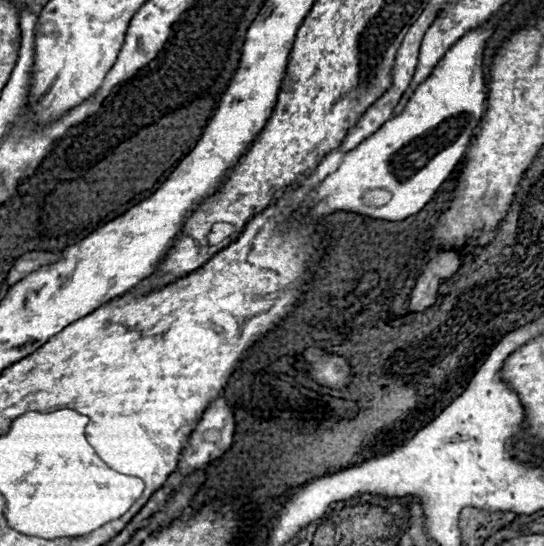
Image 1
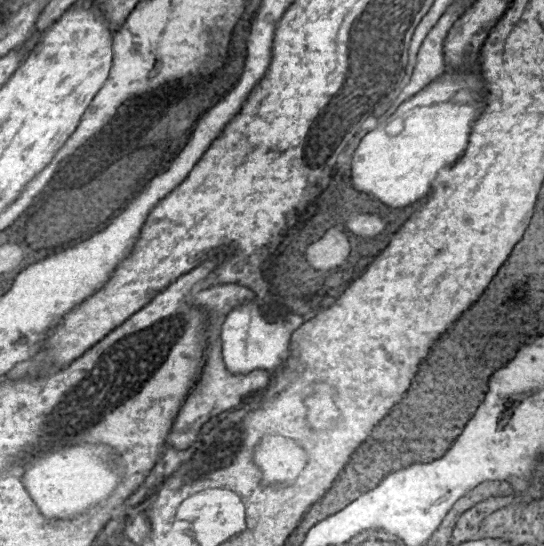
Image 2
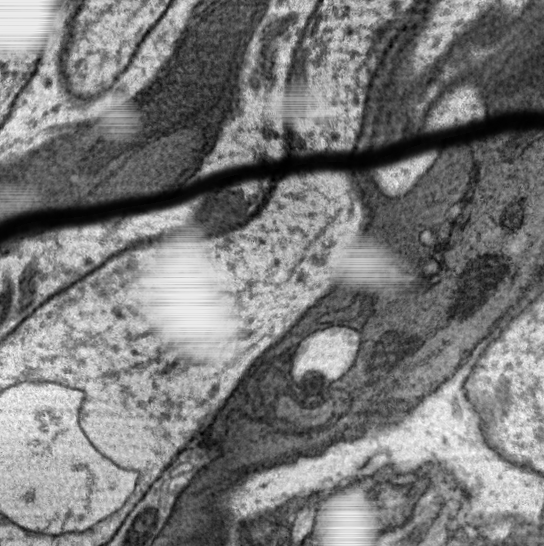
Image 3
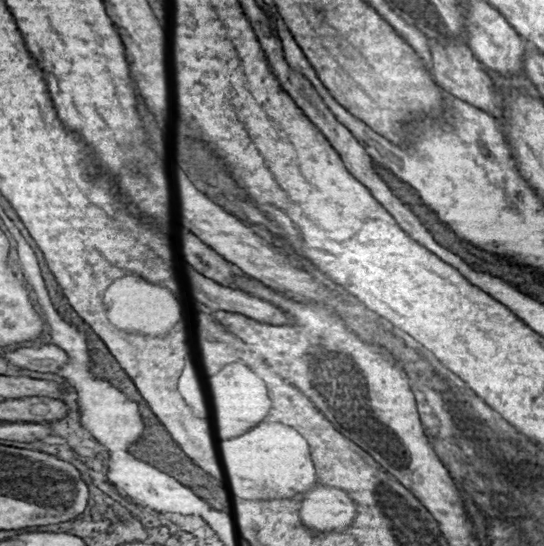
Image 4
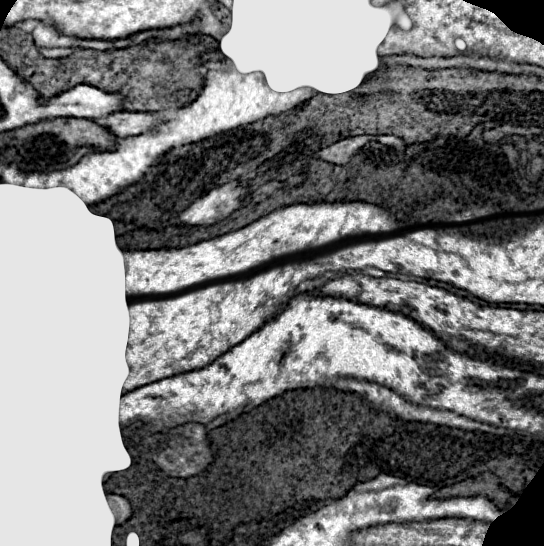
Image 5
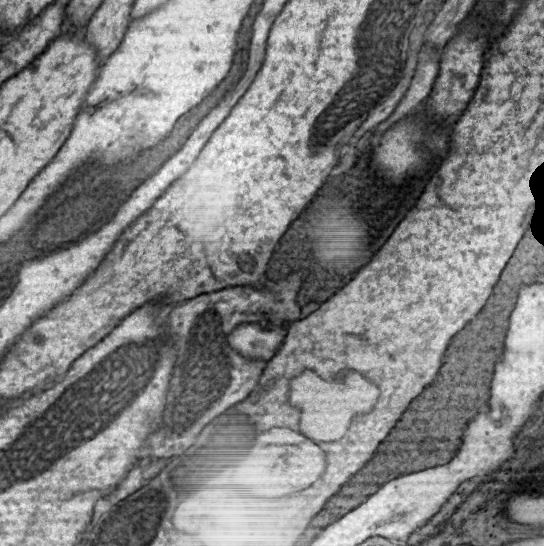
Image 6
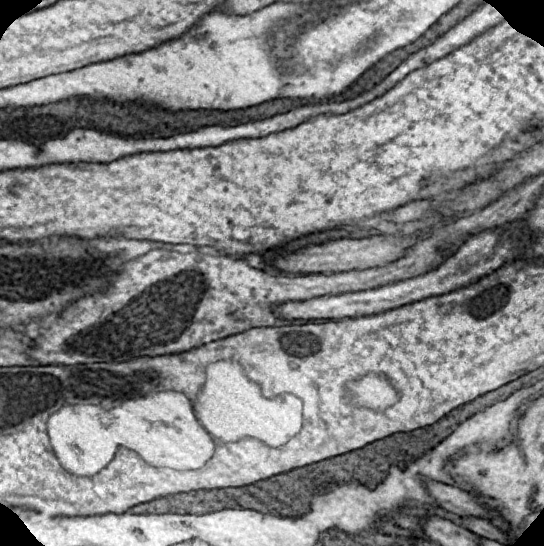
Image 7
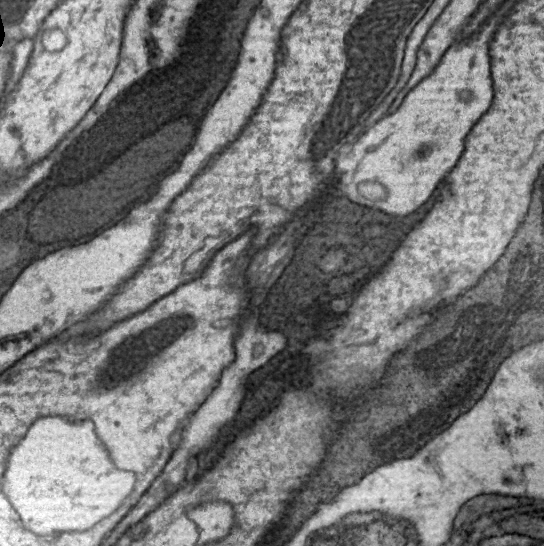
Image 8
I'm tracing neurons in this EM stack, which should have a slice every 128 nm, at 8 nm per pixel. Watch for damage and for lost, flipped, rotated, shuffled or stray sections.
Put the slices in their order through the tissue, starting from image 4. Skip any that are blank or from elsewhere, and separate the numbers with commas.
4, 7, 6, 2, 8, 1, 3, 5

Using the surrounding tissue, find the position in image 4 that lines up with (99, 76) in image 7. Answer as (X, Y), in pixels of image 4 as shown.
(525, 220)

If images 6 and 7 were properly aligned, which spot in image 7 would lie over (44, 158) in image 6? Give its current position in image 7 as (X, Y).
(153, 47)

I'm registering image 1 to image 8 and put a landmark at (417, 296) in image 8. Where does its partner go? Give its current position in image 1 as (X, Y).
(411, 297)

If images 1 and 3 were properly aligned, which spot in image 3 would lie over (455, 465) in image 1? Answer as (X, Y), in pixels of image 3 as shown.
(464, 453)

